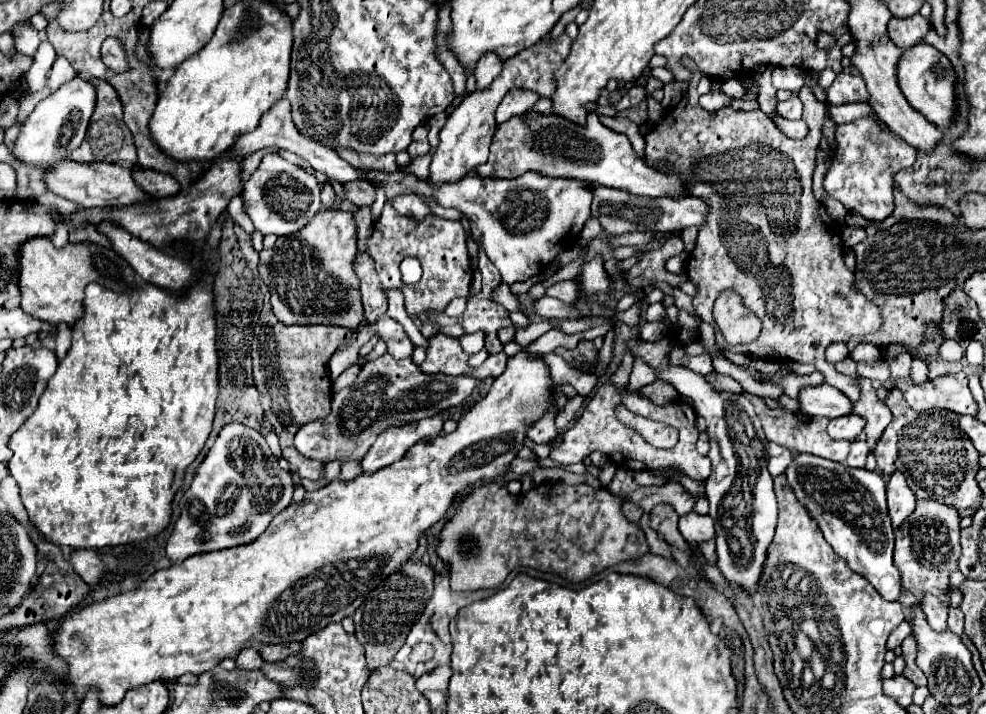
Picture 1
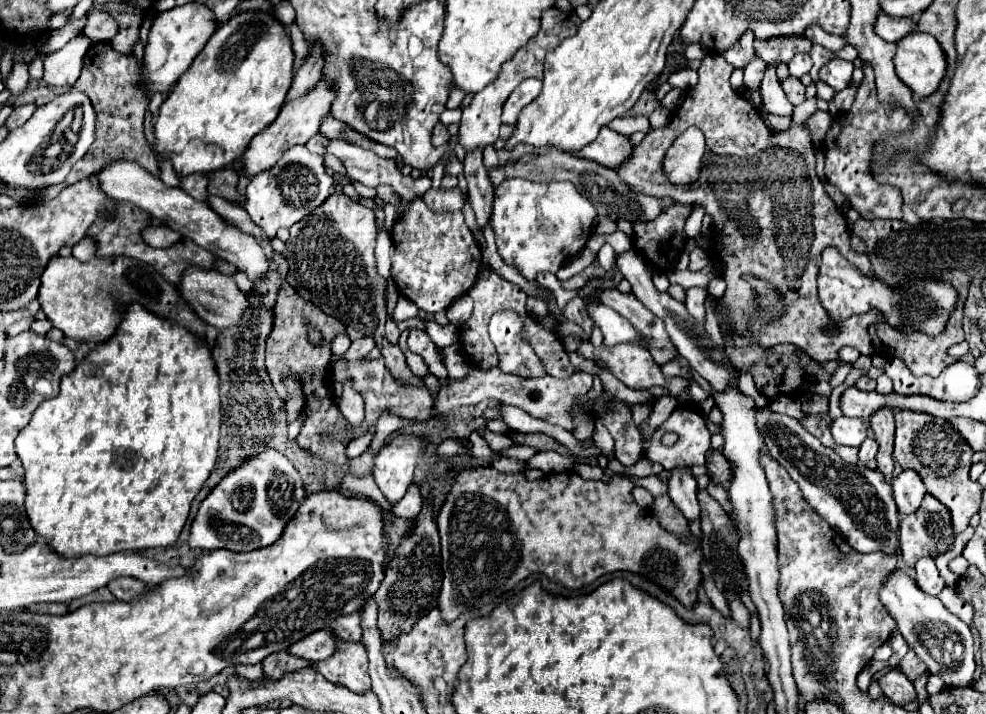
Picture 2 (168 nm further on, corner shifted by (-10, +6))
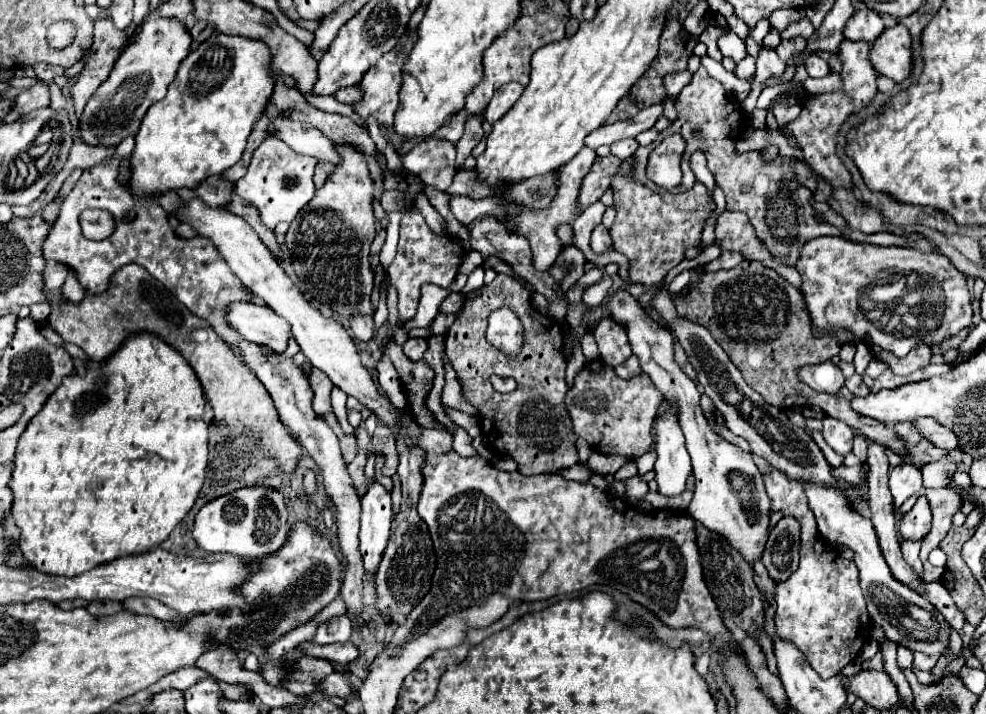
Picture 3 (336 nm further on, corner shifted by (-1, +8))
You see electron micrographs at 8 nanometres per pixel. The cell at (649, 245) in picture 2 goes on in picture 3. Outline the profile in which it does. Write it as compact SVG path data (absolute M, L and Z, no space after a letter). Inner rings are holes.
M626 160L620 180L612 184L616 220L610 228L610 236L614 240L614 250L630 260L632 282L652 286L662 282L664 276L682 262L688 246L700 244L700 234L708 214L714 210L714 202L708 200L708 190L702 182L696 182L682 194L656 194L644 184L634 184L634 180L630 180L630 166L630 160Z

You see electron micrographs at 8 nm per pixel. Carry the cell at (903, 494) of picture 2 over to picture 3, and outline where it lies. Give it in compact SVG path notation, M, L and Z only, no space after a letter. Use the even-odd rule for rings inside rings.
M898 464L890 472L890 492L896 506L902 506L912 494L922 490L922 474L914 464Z

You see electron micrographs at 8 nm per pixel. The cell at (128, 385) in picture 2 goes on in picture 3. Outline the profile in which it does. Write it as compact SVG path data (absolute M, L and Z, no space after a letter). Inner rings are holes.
M136 332L136 334L130 334L130 338L126 338L126 342L122 342L122 346L116 352L112 352L106 360L102 360L98 364L98 370L102 374L94 374L94 368L86 368L84 376L80 374L66 376L60 388L46 400L44 408L28 422L16 446L16 462L14 462L16 466L14 466L12 482L10 482L10 488L14 488L12 518L16 520L16 526L22 530L18 542L20 542L20 550L24 558L34 568L46 574L78 576L118 556L148 552L150 548L164 542L170 536L170 532L176 528L176 524L188 514L204 482L204 472L208 464L208 424L204 420L206 400L204 400L200 380L196 372L192 372L186 358L178 350L174 350L170 344L166 344L162 338L158 338L156 334Z

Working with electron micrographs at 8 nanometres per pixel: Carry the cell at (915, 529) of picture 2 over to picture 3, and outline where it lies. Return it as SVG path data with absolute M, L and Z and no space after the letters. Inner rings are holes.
M920 496L914 504L914 508L902 516L900 520L900 536L902 540L922 540L930 532L932 514L928 508L926 496Z

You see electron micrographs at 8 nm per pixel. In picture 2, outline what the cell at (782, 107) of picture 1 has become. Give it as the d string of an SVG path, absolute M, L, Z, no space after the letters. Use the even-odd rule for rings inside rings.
M791 76L783 78L781 80L781 88L783 88L783 92L787 94L787 100L793 106L797 106L797 104L801 104L805 100L805 86L801 84L799 78L791 78Z

